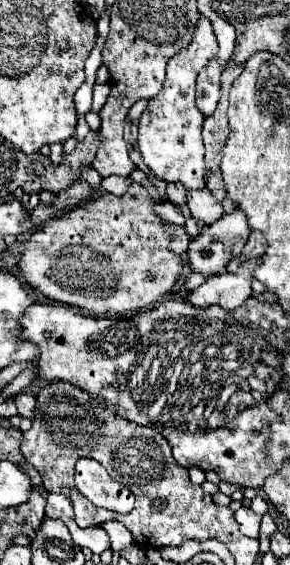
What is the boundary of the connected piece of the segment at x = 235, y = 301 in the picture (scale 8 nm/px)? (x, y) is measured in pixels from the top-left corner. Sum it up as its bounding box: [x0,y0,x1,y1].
[188,263,254,309]

